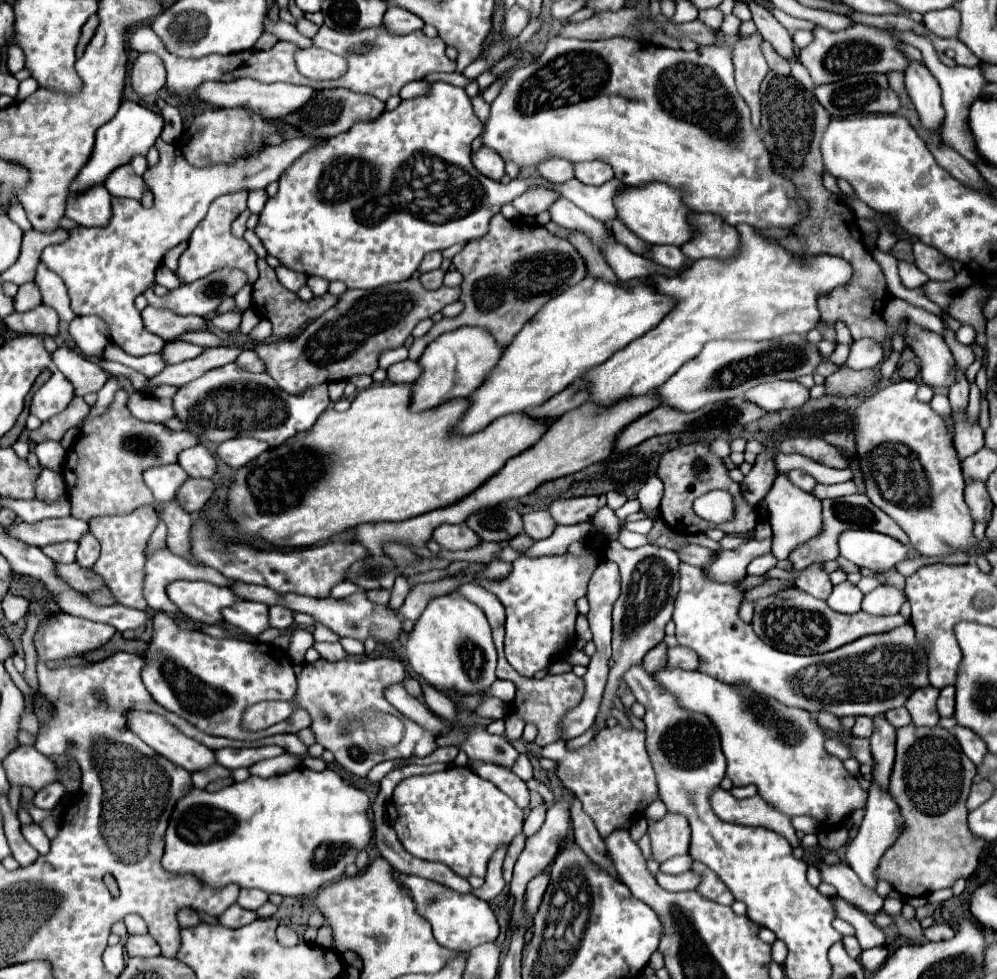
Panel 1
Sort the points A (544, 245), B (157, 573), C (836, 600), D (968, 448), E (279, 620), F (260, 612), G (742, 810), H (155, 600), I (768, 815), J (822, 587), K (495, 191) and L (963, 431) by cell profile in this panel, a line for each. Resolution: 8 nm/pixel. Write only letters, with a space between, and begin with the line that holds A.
A
B H
C
D L
E
F
G I
J
K

